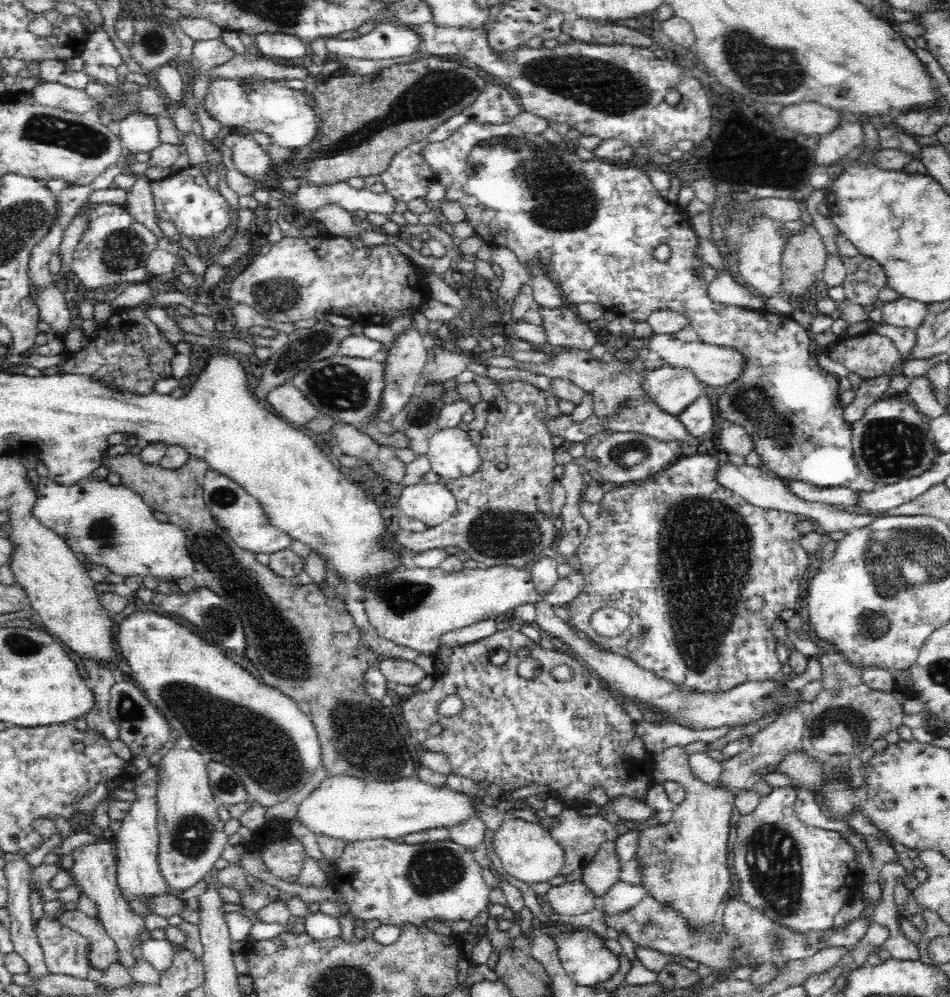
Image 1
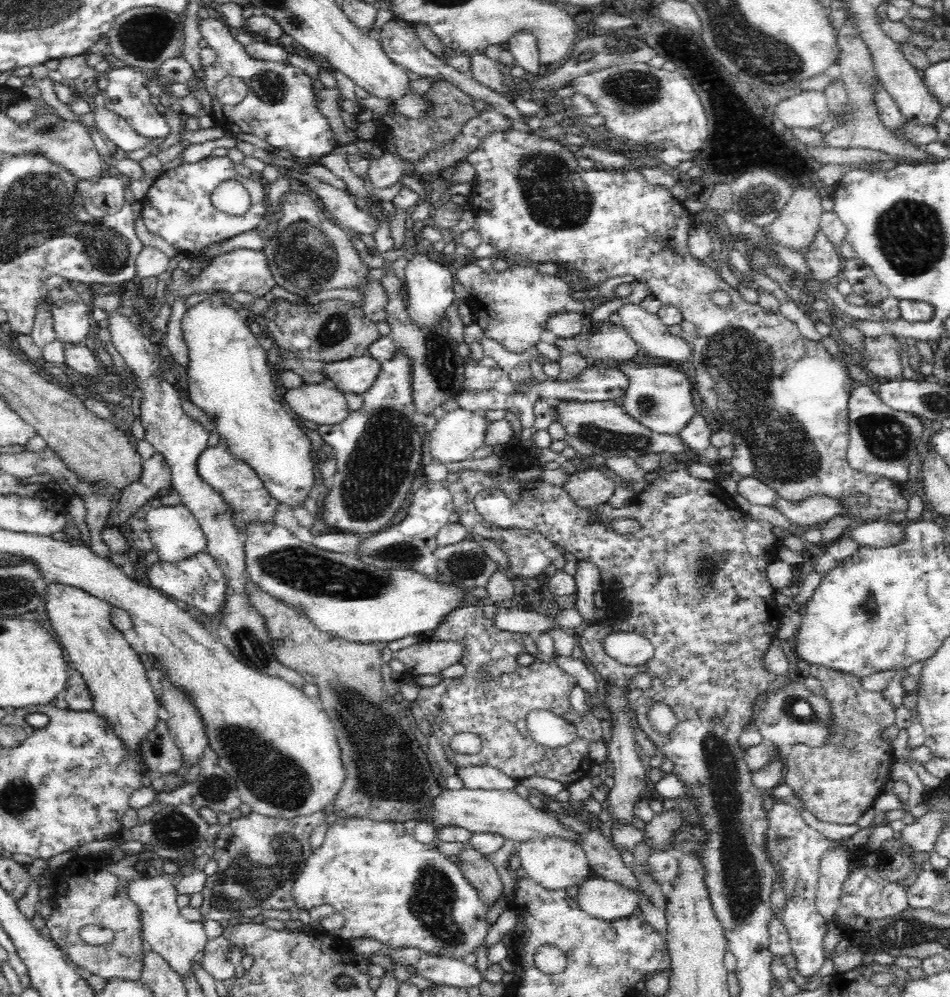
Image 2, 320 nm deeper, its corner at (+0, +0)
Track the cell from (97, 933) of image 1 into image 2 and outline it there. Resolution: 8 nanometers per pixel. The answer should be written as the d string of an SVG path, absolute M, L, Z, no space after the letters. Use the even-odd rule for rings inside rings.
M143 850L136 854L127 854L120 860L112 861L104 858L96 857L75 857L68 865L62 867L52 874L52 881L54 885L55 896L52 898L52 913L46 920L47 927L50 929L49 934L52 940L56 943L67 956L69 960L74 962L77 966L86 972L88 975L98 974L107 980L118 978L127 981L140 980L142 968L144 968L144 953L146 946L143 940L143 932L141 926L140 909L132 904L132 900L128 898L128 889L126 886L130 884L130 880L142 878L142 873L134 869L135 864L139 860L144 860L149 864L146 875L160 876L160 874L170 874L172 877L179 877L180 867L185 861L176 860L171 861L160 857L156 852L150 850ZM86 926L100 926L100 928L108 928L113 932L113 939L102 946L92 946L86 944L79 935L80 930Z

